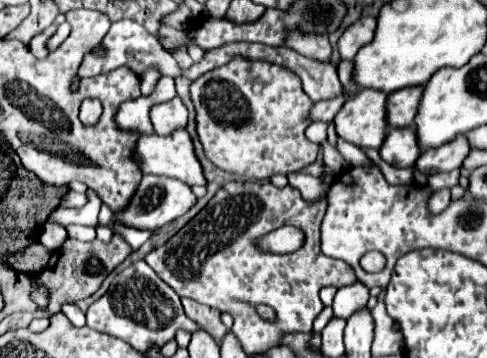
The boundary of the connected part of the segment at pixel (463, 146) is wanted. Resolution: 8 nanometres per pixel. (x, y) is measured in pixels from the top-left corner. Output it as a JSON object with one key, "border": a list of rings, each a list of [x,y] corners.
{"border":[[[466,136],[456,138],[456,142],[448,142],[448,146],[440,146],[440,150],[424,150],[416,160],[414,168],[426,176],[438,174],[438,172],[450,172],[454,168],[460,168],[468,152],[470,152],[470,146]]]}

